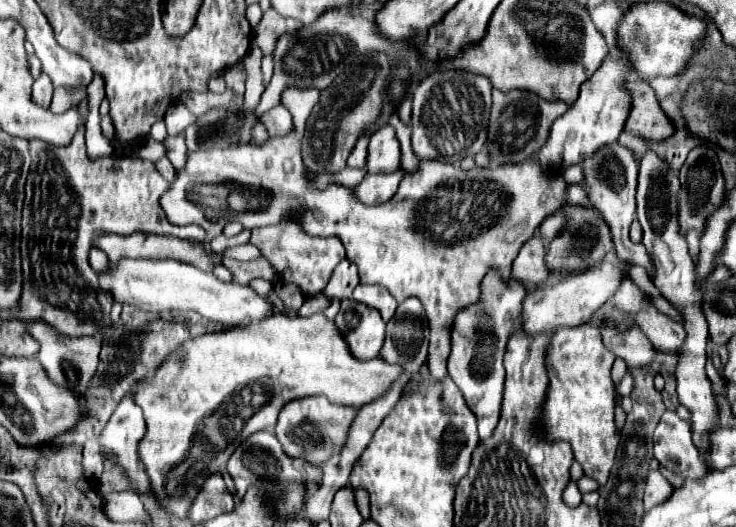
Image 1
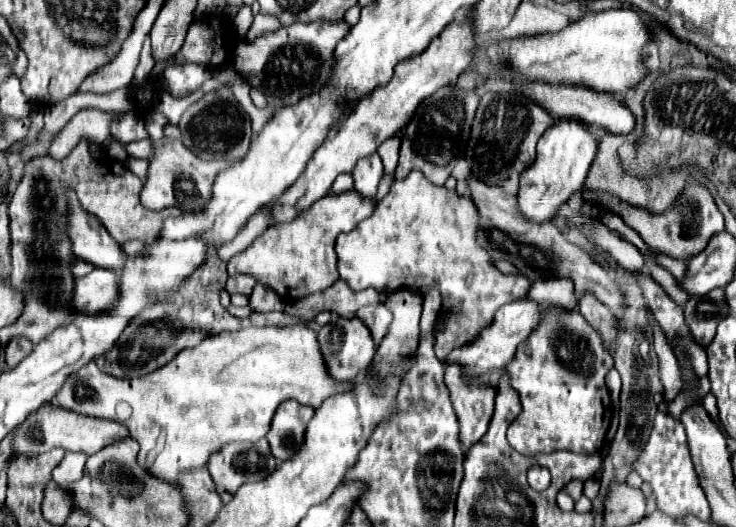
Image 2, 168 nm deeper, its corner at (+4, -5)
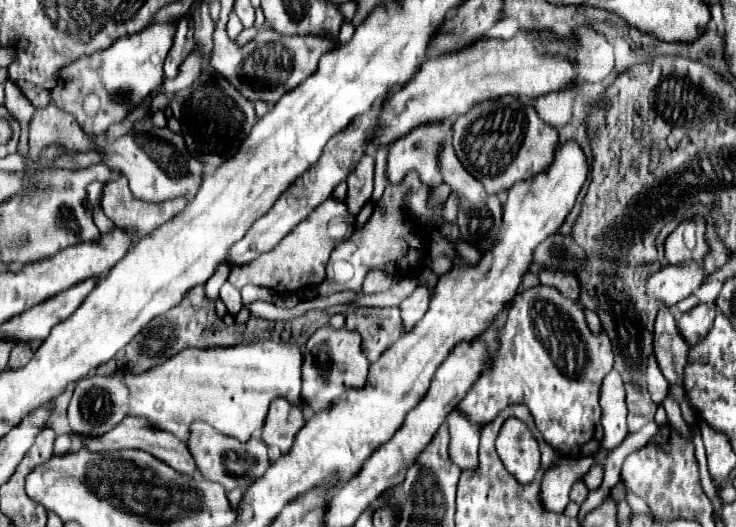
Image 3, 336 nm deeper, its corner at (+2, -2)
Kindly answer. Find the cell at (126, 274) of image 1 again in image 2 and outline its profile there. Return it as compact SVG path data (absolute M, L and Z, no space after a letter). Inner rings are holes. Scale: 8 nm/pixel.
M93 269L89 275L77 279L73 307L81 313L101 313L111 309L119 297L119 273L113 269Z

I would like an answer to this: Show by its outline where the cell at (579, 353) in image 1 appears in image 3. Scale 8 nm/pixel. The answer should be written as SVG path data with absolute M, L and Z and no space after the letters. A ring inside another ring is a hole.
M535 286L535 288L529 288L529 290L523 290L515 296L515 300L511 302L511 308L507 312L507 322L499 328L497 332L497 338L499 338L499 346L493 350L491 358L489 358L489 368L481 372L481 376L477 378L477 382L471 386L471 390L467 392L467 396L457 404L457 410L463 412L473 424L477 426L485 426L487 422L491 422L495 417L509 405L512 404L525 404L531 414L533 414L533 420L537 424L537 430L543 434L545 442L557 450L561 456L567 456L567 458L577 458L577 456L585 456L585 454L595 454L601 446L601 406L599 406L599 390L601 390L601 382L603 382L603 376L607 376L613 368L613 352L611 352L611 342L609 342L609 336L601 330L599 334L593 334L585 322L585 308L581 306L581 302L577 300L569 300L565 296L561 296L561 292L557 288L551 288L551 286Z

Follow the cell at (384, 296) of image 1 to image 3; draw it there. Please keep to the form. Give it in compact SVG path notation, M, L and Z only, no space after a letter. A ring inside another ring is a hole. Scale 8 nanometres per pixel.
M387 308L387 316L383 316L379 310L367 310L369 314L363 318L357 318L355 314L347 314L345 322L349 330L355 330L363 338L363 354L373 364L379 360L379 356L403 334L403 320L399 314L399 308Z

